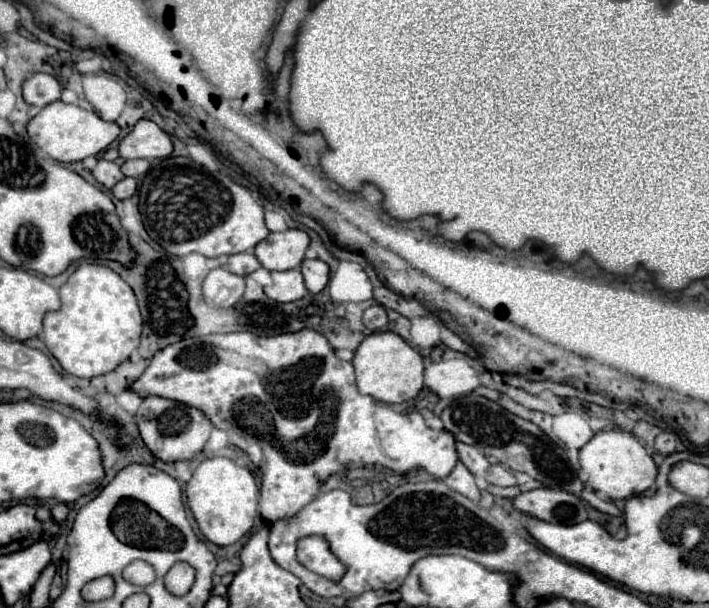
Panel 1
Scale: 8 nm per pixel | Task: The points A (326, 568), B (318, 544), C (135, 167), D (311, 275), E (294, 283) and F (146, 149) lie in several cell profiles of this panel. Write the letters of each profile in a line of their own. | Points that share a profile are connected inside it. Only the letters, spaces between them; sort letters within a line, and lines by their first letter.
A B
C
D
E
F

